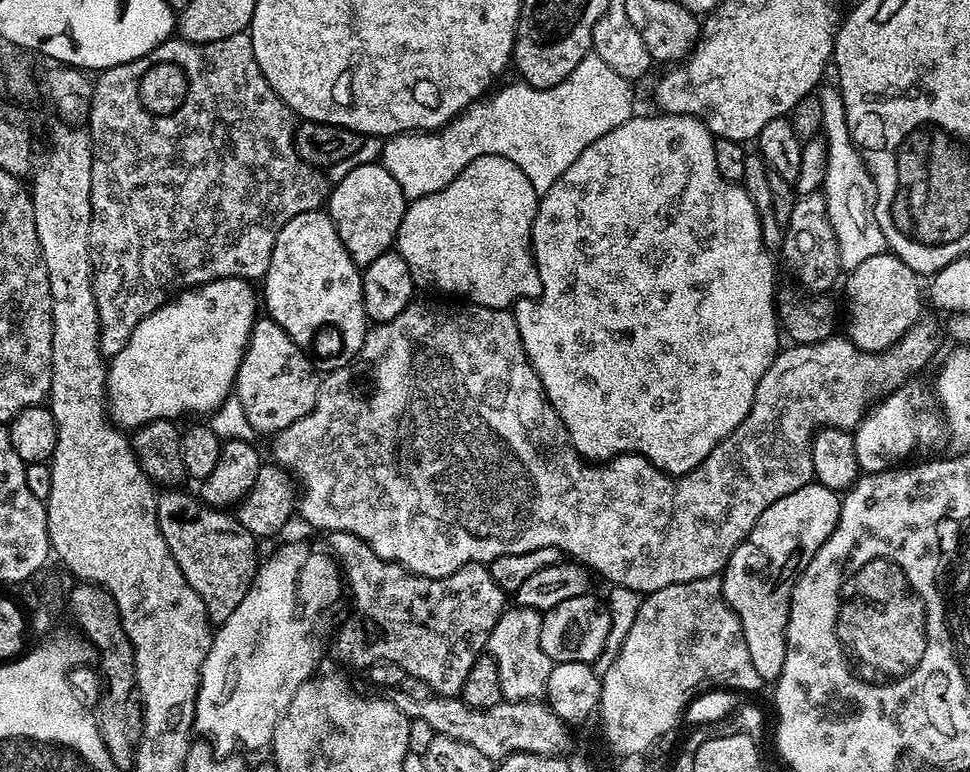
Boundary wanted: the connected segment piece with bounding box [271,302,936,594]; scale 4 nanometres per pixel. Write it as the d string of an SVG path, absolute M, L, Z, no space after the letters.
M413 302L406 310L402 310L402 314L398 314L398 318L390 318L390 322L385 324L373 323L362 342L362 350L358 350L354 359L345 368L335 368L320 380L320 389L310 414L298 418L298 422L286 426L286 430L271 437L271 459L298 485L298 516L310 527L321 528L325 534L345 532L348 536L356 536L382 559L392 560L426 578L449 576L463 564L488 564L499 556L526 554L530 550L543 548L556 548L565 557L583 562L595 575L597 572L605 576L609 585L629 588L641 594L657 592L671 584L720 576L734 550L738 550L750 530L754 530L758 518L762 518L762 510L766 510L766 506L774 506L778 498L786 498L786 494L794 494L794 490L813 483L813 435L822 428L855 429L873 403L879 388L887 389L911 381L915 377L912 375L926 367L936 352L936 328L927 318L913 325L896 344L884 352L863 352L848 338L843 335L840 337L840 334L830 335L813 344L793 343L790 348L785 347L777 352L770 370L762 374L762 382L758 382L754 402L744 421L722 442L718 442L718 446L710 450L708 457L693 472L673 479L668 473L655 468L645 456L637 456L634 452L603 462L589 462L579 456L570 442L570 434L562 418L558 418L534 366L528 361L515 315L506 308L487 308L467 302L444 303L448 304Z

